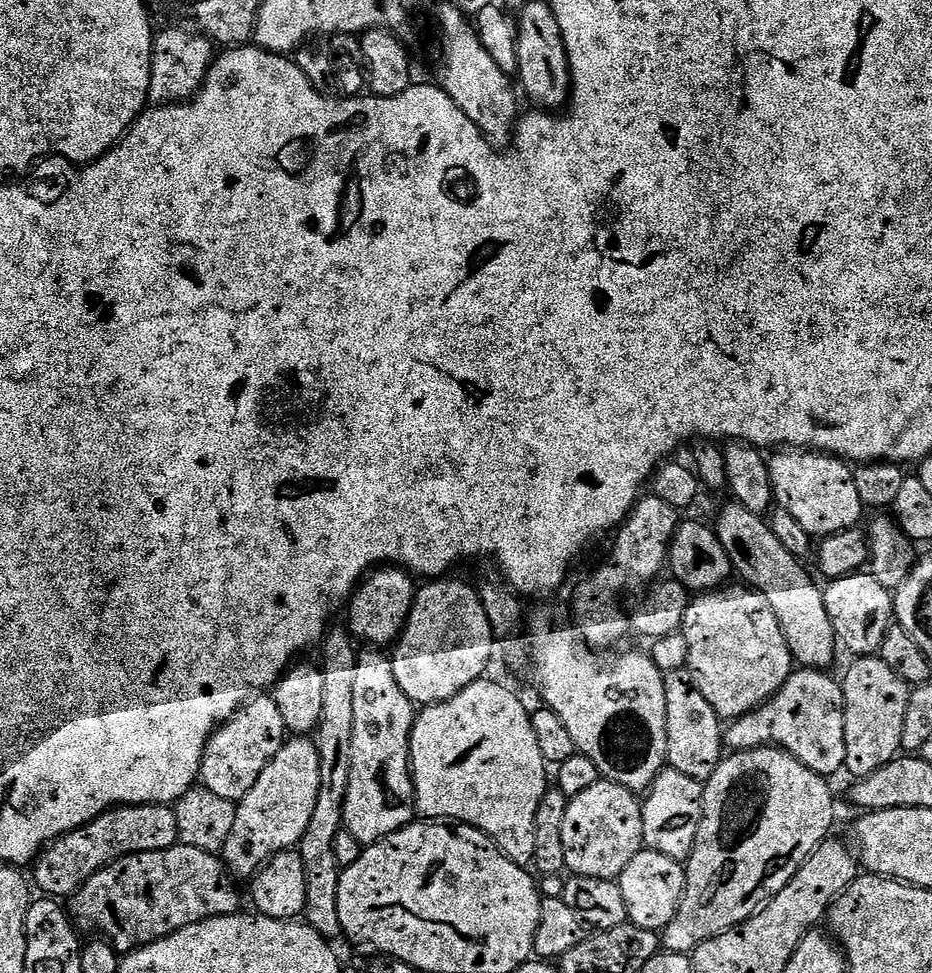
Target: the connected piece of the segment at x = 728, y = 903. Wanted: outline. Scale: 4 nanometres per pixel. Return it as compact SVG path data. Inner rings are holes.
M773 747L725 755L705 784L670 767L658 774L642 800L644 843L666 858L686 862L684 897L678 914L663 929L663 951L695 952L702 942L746 922L789 884L836 824L836 796L828 784L798 758Z

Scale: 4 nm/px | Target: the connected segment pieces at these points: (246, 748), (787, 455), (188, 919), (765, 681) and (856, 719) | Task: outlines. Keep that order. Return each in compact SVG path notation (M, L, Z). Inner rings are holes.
M268 694L253 695L208 739L200 767L203 787L218 794L218 798L238 802L250 794L254 782L258 782L262 770L266 770L274 754L278 754L285 739L286 729L275 699Z
M780 450L773 456L768 469L775 503L791 514L809 536L833 536L859 525L856 523L866 515L866 509L862 498L858 498L856 473L841 457L811 450Z
M175 844L161 852L143 852L123 856L98 870L71 897L70 915L77 927L88 934L103 938L121 954L135 952L148 944L158 942L178 930L216 916L235 916L241 911L237 881L230 875L223 859L215 852L198 850L194 846Z
M748 586L732 587L697 595L688 605L682 629L690 679L724 722L761 708L784 689L794 671L792 651L766 598ZM735 620L752 620L752 624L732 624Z
M866 656L853 659L851 662L853 664L849 666L848 673L842 676L844 713L846 714L846 762L844 767L847 775L859 778L874 774L901 755L902 728L906 726L910 685L902 678L898 678L898 674L890 670L890 666L883 658Z

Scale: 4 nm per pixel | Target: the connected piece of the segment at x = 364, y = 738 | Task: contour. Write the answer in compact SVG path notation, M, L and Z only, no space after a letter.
M380 650L364 651L357 655L354 670L354 746L350 750L350 786L346 790L344 828L358 838L360 845L367 846L377 844L383 836L389 836L417 819L410 738L418 708L402 694L402 686L398 686L394 678L391 659L385 653L383 656Z

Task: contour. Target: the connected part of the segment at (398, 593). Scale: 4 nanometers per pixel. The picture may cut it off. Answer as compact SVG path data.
M380 566L369 572L368 575L360 581L356 591L352 593L346 604L349 624L347 624L347 627L351 629L357 637L360 635L361 638L368 643L365 645L384 646L380 644L388 644L387 646L392 646L400 639L400 634L406 626L408 615L412 609L412 600L416 596L417 585L415 583L412 584L411 579L413 580L413 577L399 566Z

